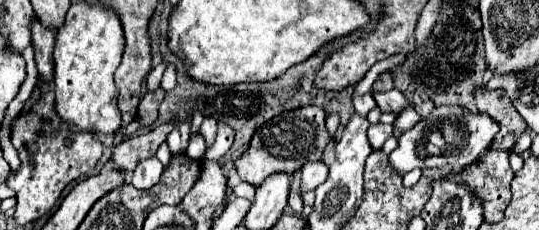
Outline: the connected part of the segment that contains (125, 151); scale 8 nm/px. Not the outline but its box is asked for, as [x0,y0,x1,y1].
[113,121,177,181]

